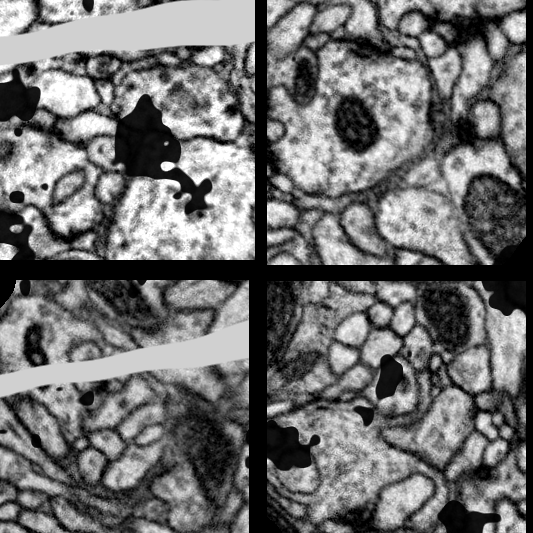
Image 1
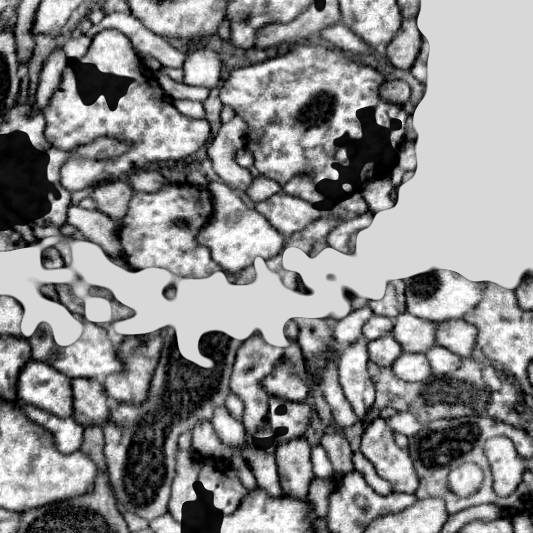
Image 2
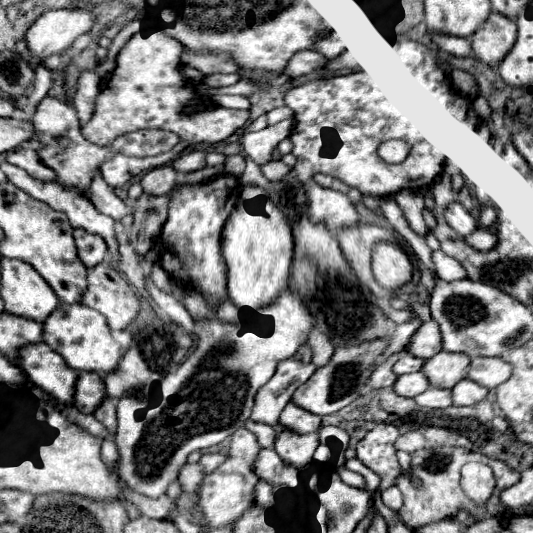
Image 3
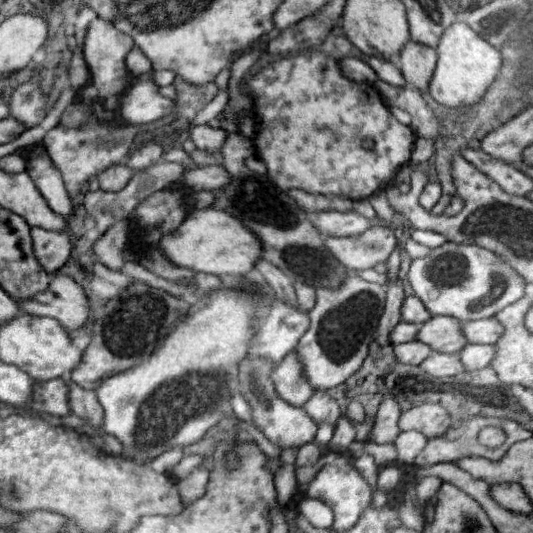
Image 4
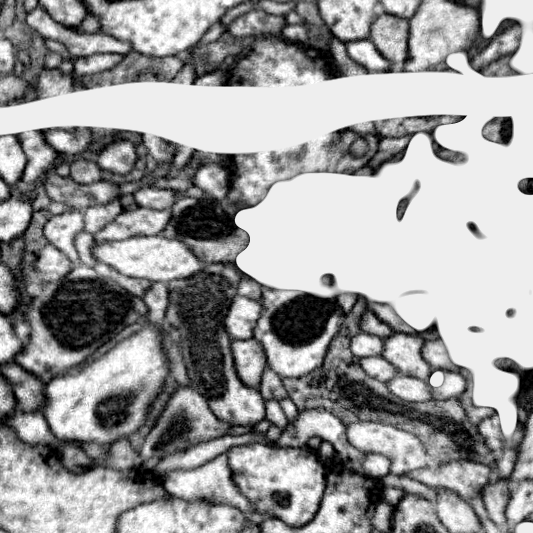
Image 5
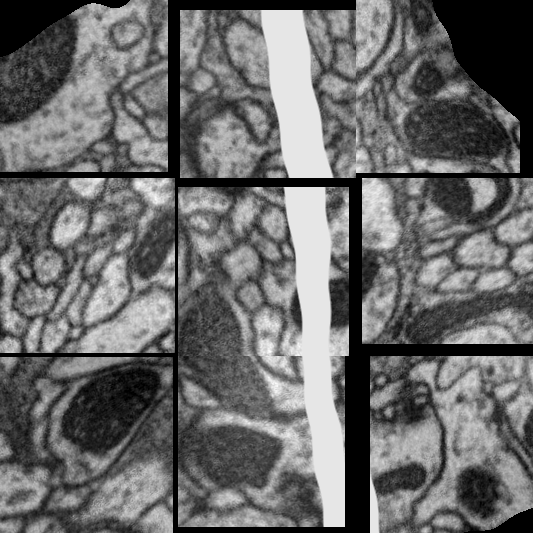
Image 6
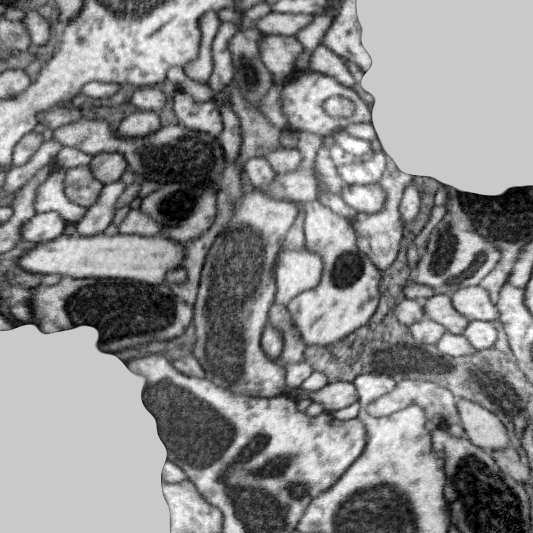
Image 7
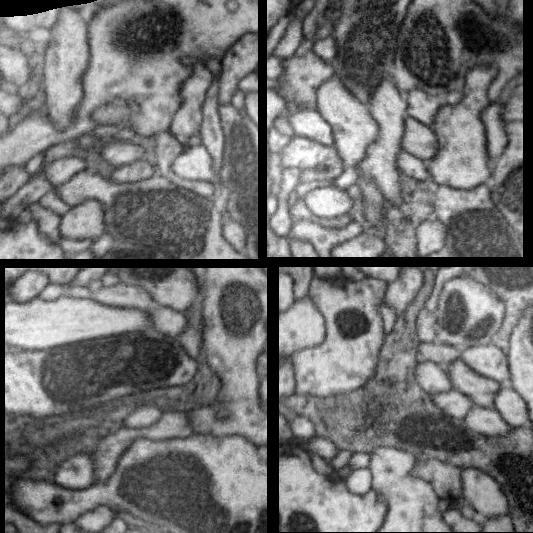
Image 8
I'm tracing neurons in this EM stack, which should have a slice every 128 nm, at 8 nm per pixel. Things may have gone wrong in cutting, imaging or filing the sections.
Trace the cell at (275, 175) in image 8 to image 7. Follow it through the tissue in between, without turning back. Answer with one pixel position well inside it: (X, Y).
(271, 106)

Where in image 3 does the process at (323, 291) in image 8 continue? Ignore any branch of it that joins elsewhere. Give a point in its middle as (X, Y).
(337, 385)

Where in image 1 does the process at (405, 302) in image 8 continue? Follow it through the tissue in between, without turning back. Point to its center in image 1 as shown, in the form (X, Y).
(495, 451)

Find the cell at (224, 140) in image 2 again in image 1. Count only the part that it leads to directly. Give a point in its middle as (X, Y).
(329, 19)

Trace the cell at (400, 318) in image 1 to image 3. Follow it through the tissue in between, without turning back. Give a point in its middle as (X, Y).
(406, 365)

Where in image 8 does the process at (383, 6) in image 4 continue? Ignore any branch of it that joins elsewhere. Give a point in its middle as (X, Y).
(353, 129)

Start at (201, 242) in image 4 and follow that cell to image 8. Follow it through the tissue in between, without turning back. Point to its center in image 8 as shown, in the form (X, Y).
(37, 325)

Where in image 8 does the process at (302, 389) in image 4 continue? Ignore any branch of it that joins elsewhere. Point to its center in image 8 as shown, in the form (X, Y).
(283, 384)

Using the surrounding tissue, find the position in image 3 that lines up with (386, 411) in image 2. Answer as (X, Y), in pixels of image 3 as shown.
(387, 427)

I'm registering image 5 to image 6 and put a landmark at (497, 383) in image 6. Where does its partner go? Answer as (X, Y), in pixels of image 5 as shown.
(400, 474)

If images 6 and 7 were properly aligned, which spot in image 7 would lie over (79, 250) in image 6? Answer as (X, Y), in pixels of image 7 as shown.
(138, 166)

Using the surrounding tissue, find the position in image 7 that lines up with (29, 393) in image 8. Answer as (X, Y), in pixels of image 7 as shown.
(52, 319)

